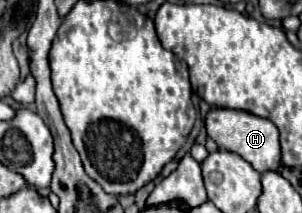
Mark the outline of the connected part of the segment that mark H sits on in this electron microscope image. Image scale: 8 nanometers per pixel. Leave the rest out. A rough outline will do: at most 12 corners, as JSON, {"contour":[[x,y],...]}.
{"contour":[[214,108],[206,132],[260,174],[280,168],[278,128],[242,110]]}

